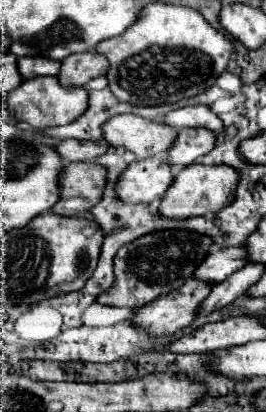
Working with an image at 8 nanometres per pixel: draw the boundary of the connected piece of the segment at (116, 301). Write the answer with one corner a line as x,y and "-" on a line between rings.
155,231
129,245
123,245
115,257
115,285
97,297
101,305
113,307
141,307
149,301
179,289
179,285
193,277
195,267
207,257
211,239
193,231

